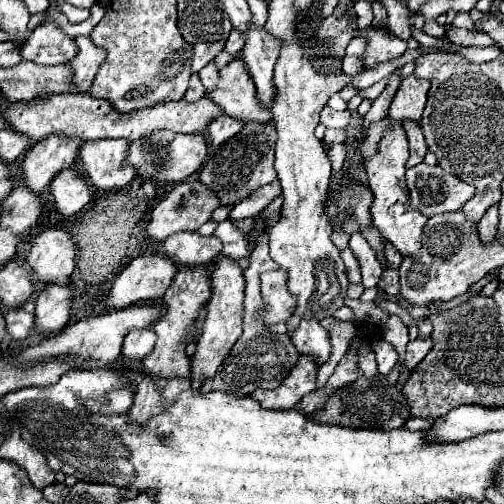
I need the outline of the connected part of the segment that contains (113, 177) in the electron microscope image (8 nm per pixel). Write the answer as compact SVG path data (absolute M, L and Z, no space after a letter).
M90 139L82 143L78 157L94 187L112 191L132 181L134 167L122 167L128 145L126 139Z

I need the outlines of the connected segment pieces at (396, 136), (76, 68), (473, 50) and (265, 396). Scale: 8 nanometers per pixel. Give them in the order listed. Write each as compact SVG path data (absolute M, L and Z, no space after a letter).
M386 117L390 123L390 127L386 129L384 137L380 139L378 151L376 155L364 159L364 169L368 173L368 185L374 193L374 203L372 203L372 223L374 227L382 233L382 237L386 241L390 241L404 257L414 257L420 253L420 235L422 229L426 225L426 217L420 215L420 211L410 207L410 199L408 199L408 189L406 189L406 161L408 161L408 139L406 133L400 125L400 121L394 121L390 117Z
M76 37L74 43L78 45L76 57L68 63L72 69L72 85L78 91L88 91L100 63L104 61L104 49L96 47L90 37Z
M452 45L452 49L448 49L448 51L464 55L472 63L486 63L486 61L496 59L502 53L502 49L498 49L494 45L492 47L458 47L458 45Z
M302 355L300 363L296 363L296 371L292 371L292 375L288 375L278 389L256 389L250 397L256 399L264 409L292 409L304 395L316 389L316 369L318 365L312 363L308 355Z

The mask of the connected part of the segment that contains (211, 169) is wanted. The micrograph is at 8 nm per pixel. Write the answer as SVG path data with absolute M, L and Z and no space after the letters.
M248 123L238 135L234 135L224 147L216 149L206 165L200 171L200 181L210 187L222 205L236 205L246 199L252 191L272 183L278 175L274 171L274 145L276 145L276 127L262 123Z

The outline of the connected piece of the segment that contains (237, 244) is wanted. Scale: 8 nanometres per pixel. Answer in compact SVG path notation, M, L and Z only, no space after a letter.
M224 221L216 227L214 237L218 237L222 241L222 255L230 257L230 259L242 259L250 255L250 247L246 243L246 237L242 235L242 231L238 231L238 227L234 227L230 221Z

